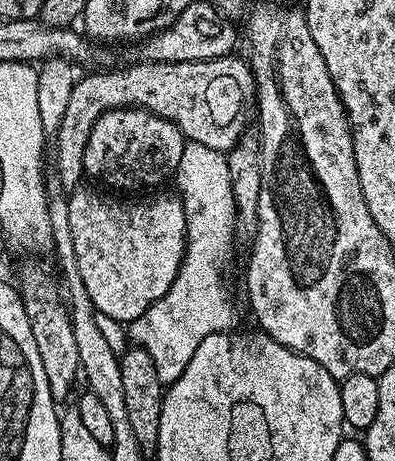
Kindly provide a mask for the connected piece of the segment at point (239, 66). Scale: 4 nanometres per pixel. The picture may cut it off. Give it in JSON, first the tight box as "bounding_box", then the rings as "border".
{"bounding_box":[57,53,254,183],"border":[[[229,53],[216,59],[186,57],[183,63],[139,61],[119,71],[98,71],[83,79],[81,76],[74,84],[57,132],[62,136],[61,182],[74,183],[83,174],[84,149],[96,121],[105,111],[117,107],[141,107],[175,123],[191,143],[223,153],[233,151],[243,138],[241,135],[250,123],[250,110],[254,107],[254,75],[249,65],[235,55]]]}

